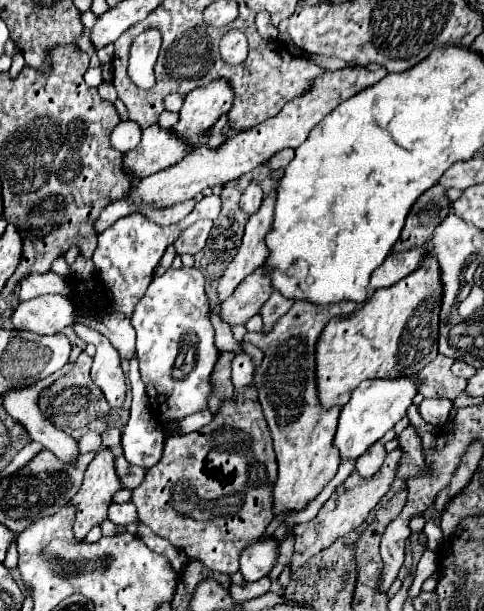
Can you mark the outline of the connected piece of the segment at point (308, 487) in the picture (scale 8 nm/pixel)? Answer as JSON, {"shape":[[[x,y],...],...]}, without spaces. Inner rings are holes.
{"shape":[[[296,301],[268,335],[246,333],[244,337],[244,341],[250,341],[264,351],[262,365],[254,373],[254,387],[258,389],[258,401],[264,409],[278,457],[278,479],[272,489],[274,517],[288,511],[304,511],[306,505],[318,497],[318,493],[338,471],[340,455],[332,445],[332,439],[336,433],[340,407],[326,411],[318,401],[314,353],[324,325],[334,315],[352,313],[358,307],[360,305],[348,301],[336,305],[312,305],[308,301]]]}

